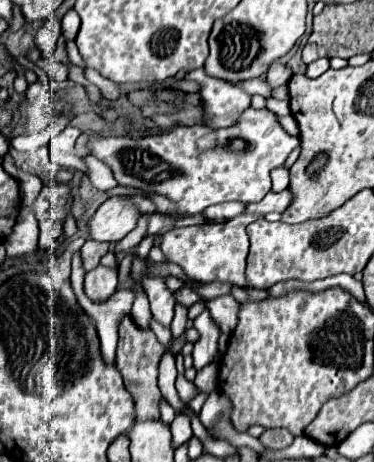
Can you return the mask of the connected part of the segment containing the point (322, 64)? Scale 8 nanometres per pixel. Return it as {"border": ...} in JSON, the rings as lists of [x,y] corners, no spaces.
{"border":[[[321,58],[317,61],[309,64],[306,69],[306,76],[309,78],[317,78],[320,75],[322,75],[327,69],[329,69],[329,59],[327,58]]]}

